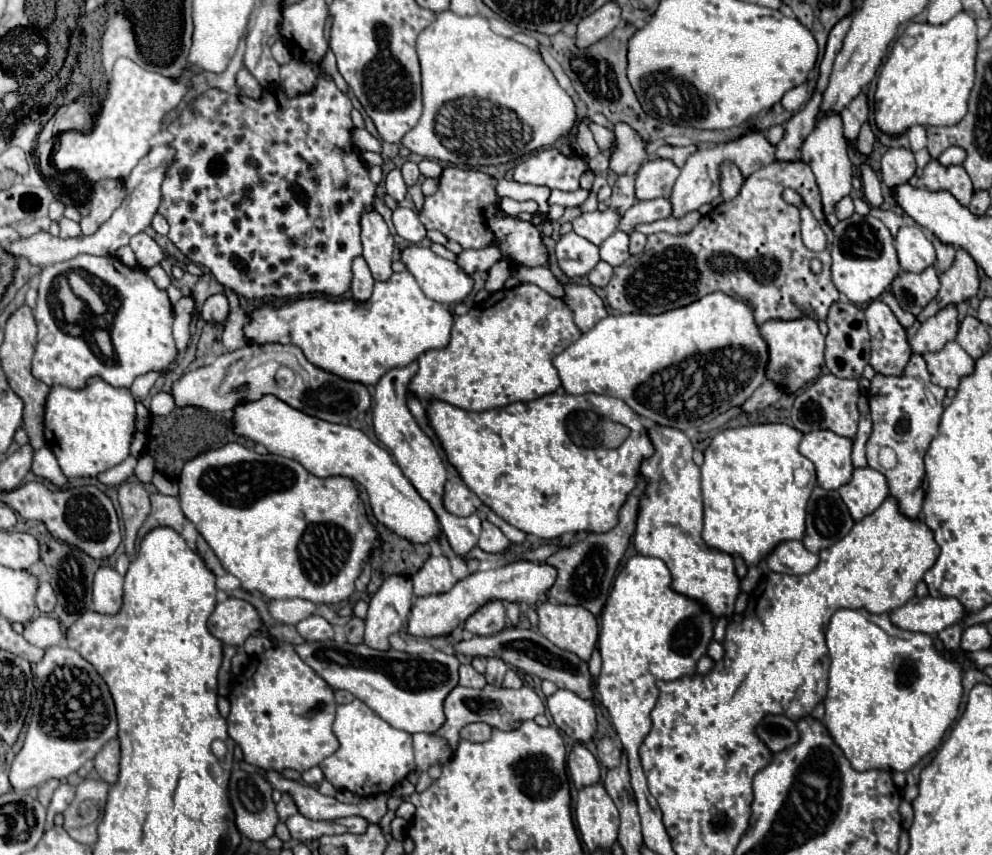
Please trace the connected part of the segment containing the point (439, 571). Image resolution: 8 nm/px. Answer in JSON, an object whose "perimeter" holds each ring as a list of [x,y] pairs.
{"perimeter":[[[444,555],[440,557],[430,557],[414,575],[412,585],[414,585],[414,595],[416,597],[426,597],[432,593],[442,593],[450,591],[452,585],[458,579],[450,573],[448,559]]]}

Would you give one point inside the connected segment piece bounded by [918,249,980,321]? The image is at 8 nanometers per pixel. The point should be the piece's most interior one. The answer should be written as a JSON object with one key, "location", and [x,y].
{"location":[961,282]}

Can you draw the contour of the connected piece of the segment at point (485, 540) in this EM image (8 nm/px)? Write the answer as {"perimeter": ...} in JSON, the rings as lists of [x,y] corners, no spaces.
{"perimeter":[[[484,521],[482,523],[482,535],[480,535],[480,541],[478,541],[478,547],[486,553],[502,553],[506,551],[510,545],[510,541],[504,537],[504,533],[492,525],[490,521]]]}

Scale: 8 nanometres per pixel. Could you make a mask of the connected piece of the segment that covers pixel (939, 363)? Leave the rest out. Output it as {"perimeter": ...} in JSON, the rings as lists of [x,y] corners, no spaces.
{"perimeter":[[[958,341],[946,343],[946,347],[938,353],[922,355],[928,363],[928,371],[932,381],[944,389],[958,389],[960,379],[974,373],[976,361],[960,347]]]}

